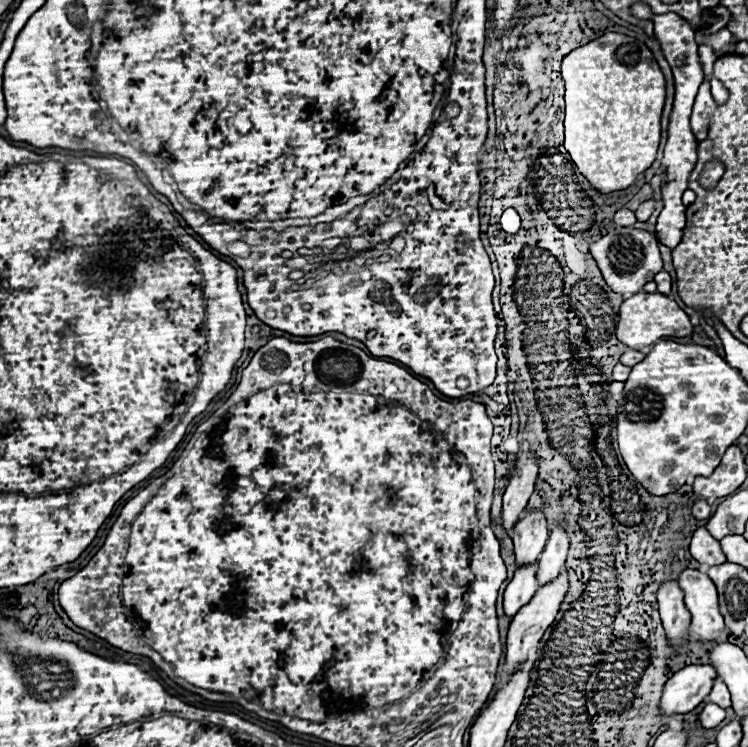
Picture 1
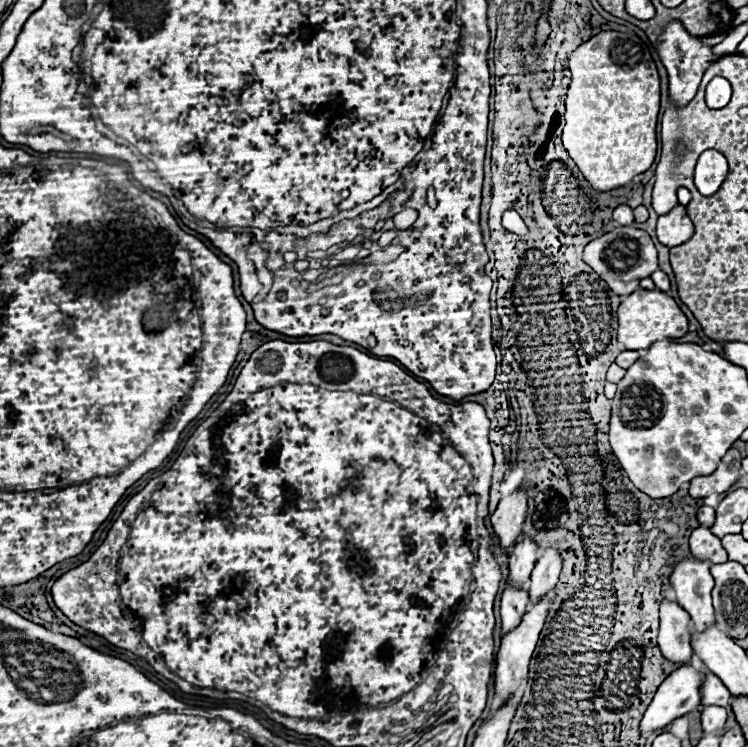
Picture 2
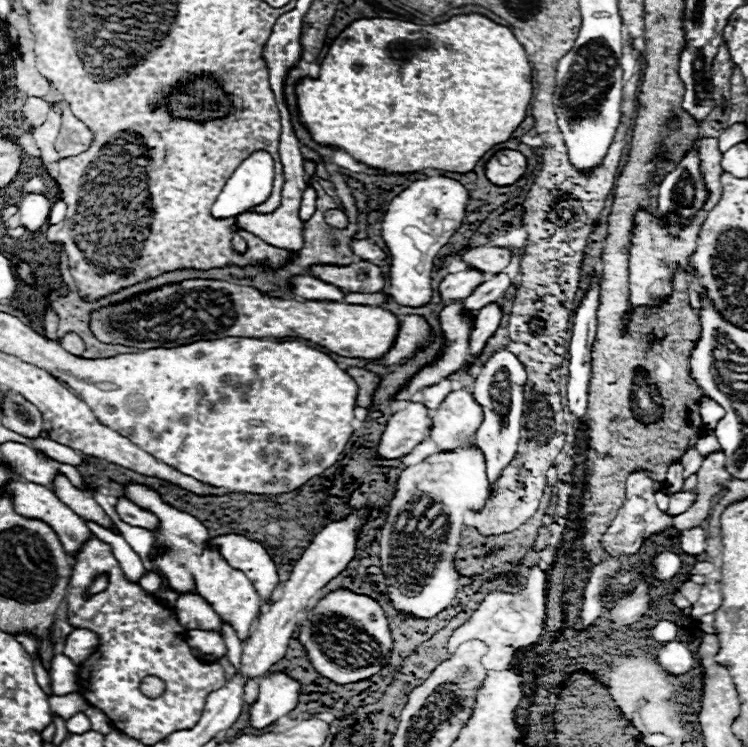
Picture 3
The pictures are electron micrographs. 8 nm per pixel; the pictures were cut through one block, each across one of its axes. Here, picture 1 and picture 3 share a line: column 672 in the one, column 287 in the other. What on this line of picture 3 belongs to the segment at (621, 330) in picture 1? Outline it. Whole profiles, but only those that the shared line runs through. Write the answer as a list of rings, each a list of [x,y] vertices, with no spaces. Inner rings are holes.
[[[184,280],[140,296],[132,302],[106,306],[92,314],[92,332],[100,342],[124,344],[140,350],[174,348],[192,340],[216,340],[224,336],[250,338],[304,338],[346,358],[378,360],[394,346],[398,316],[380,306],[346,302],[280,300],[262,296],[256,288],[222,280]]]

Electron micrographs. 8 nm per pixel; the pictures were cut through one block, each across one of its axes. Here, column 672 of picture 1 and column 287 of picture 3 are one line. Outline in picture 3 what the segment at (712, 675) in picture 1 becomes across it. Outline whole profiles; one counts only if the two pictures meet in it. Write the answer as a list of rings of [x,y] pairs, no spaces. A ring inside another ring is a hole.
[[[270,672],[270,674],[262,676],[258,702],[252,704],[252,710],[250,710],[250,724],[254,728],[266,728],[266,726],[274,724],[278,718],[286,716],[288,712],[292,712],[296,708],[298,698],[300,698],[300,682],[298,680],[286,676],[284,672]]]

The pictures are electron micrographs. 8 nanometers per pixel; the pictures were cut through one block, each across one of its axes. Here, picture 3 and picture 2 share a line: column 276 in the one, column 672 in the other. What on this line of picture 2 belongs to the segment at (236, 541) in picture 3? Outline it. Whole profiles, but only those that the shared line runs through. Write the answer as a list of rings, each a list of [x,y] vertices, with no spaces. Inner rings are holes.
[[[688,556],[680,560],[670,576],[676,592],[676,602],[686,608],[696,632],[704,632],[716,624],[712,608],[714,578],[710,574],[710,562]]]

